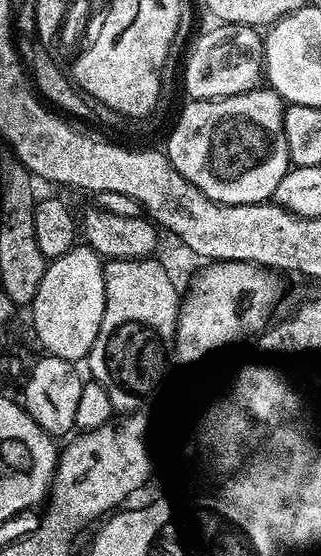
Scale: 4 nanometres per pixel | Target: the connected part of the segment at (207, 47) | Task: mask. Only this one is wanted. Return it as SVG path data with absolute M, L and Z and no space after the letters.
M225 22L215 25L195 42L186 64L184 84L191 99L221 98L253 91L264 72L266 40L255 25Z

